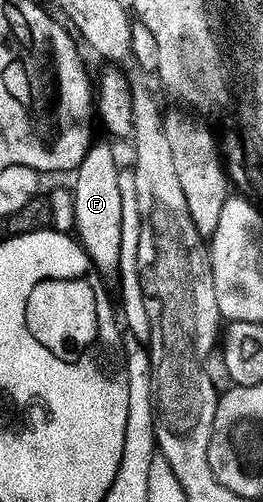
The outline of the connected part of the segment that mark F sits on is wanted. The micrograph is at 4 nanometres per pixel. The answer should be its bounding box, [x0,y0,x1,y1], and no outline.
[70,140,122,279]

